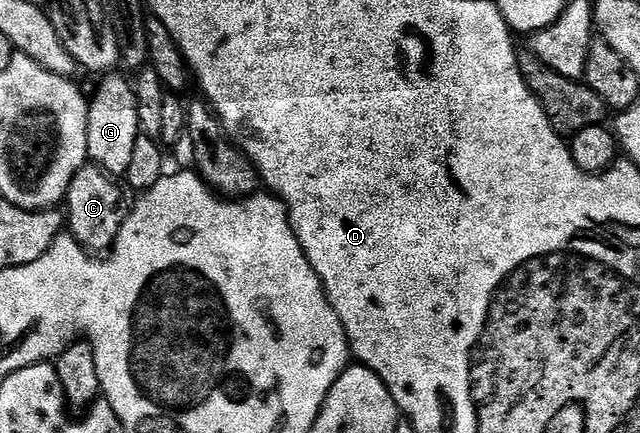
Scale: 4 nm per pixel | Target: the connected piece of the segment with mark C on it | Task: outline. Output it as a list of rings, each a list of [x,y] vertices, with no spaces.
[[[92,164],[85,165],[77,173],[75,180],[71,180],[71,188],[63,206],[67,211],[67,230],[73,235],[76,245],[83,246],[90,252],[112,251],[126,216],[126,211],[121,210],[120,185],[122,183],[114,175]]]

